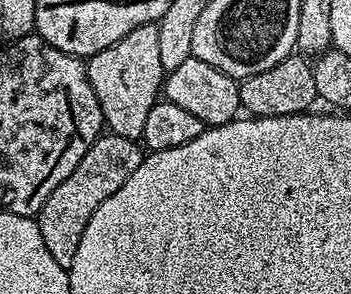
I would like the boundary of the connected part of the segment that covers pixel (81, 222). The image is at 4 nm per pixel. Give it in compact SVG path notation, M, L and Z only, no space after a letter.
M102 134L91 150L83 154L83 162L79 162L79 166L71 170L71 174L67 174L67 178L51 190L51 194L47 194L47 202L43 202L35 219L47 251L55 262L59 262L59 266L68 270L71 262L75 262L75 250L79 250L79 242L83 239L83 230L87 230L87 222L91 222L91 214L95 214L103 201L111 198L111 194L115 194L115 190L119 190L119 186L123 186L135 170L139 170L142 159L143 148L138 141Z

